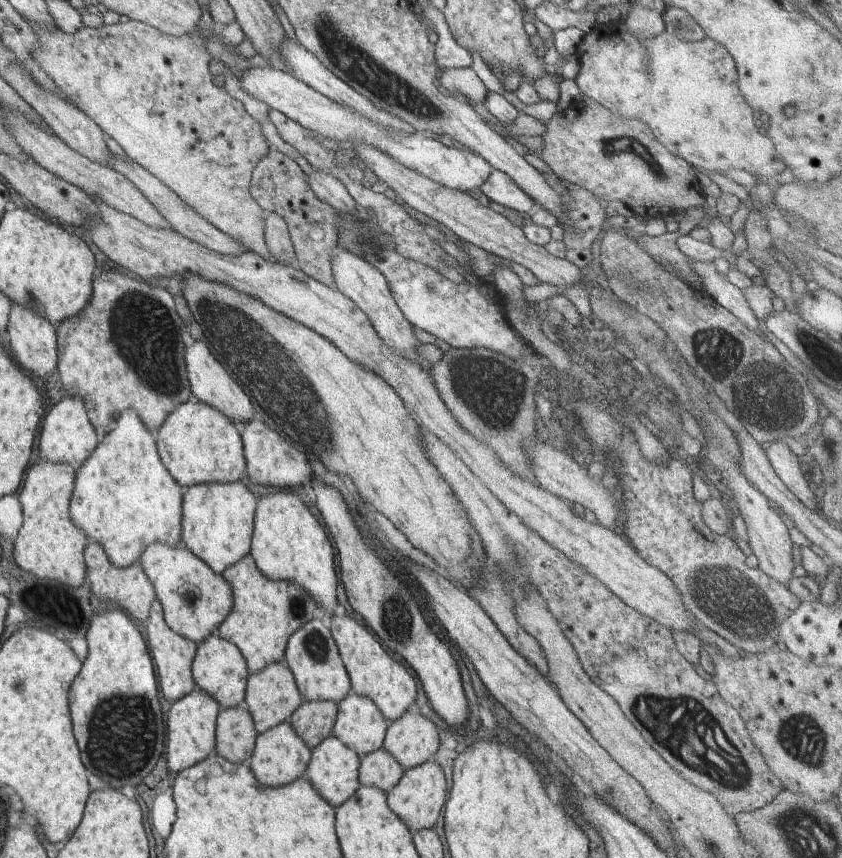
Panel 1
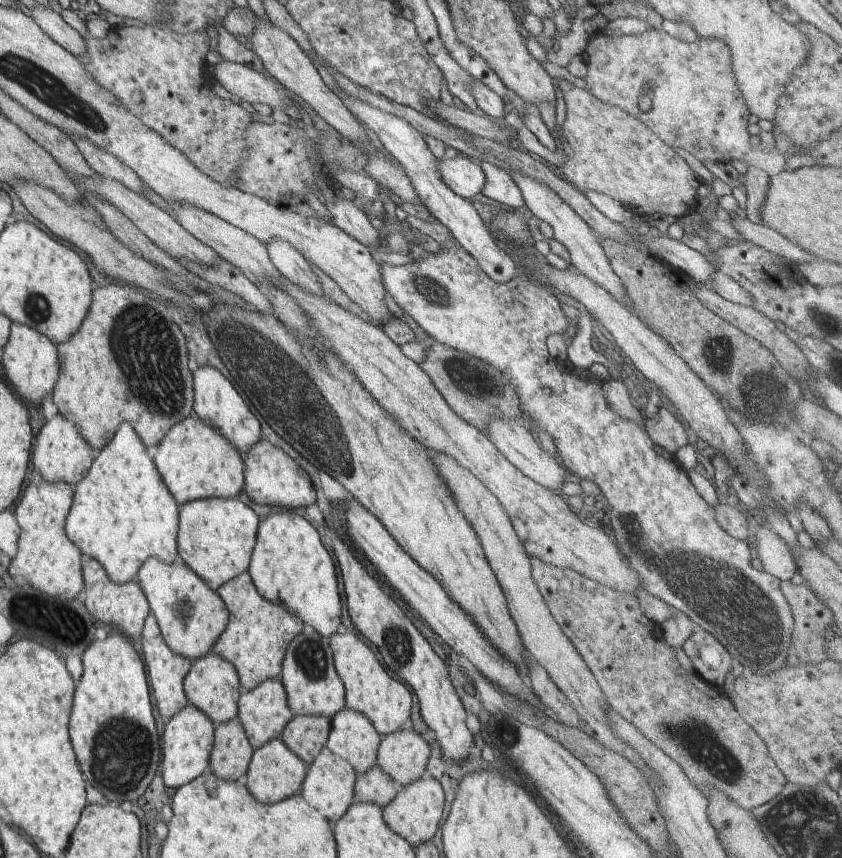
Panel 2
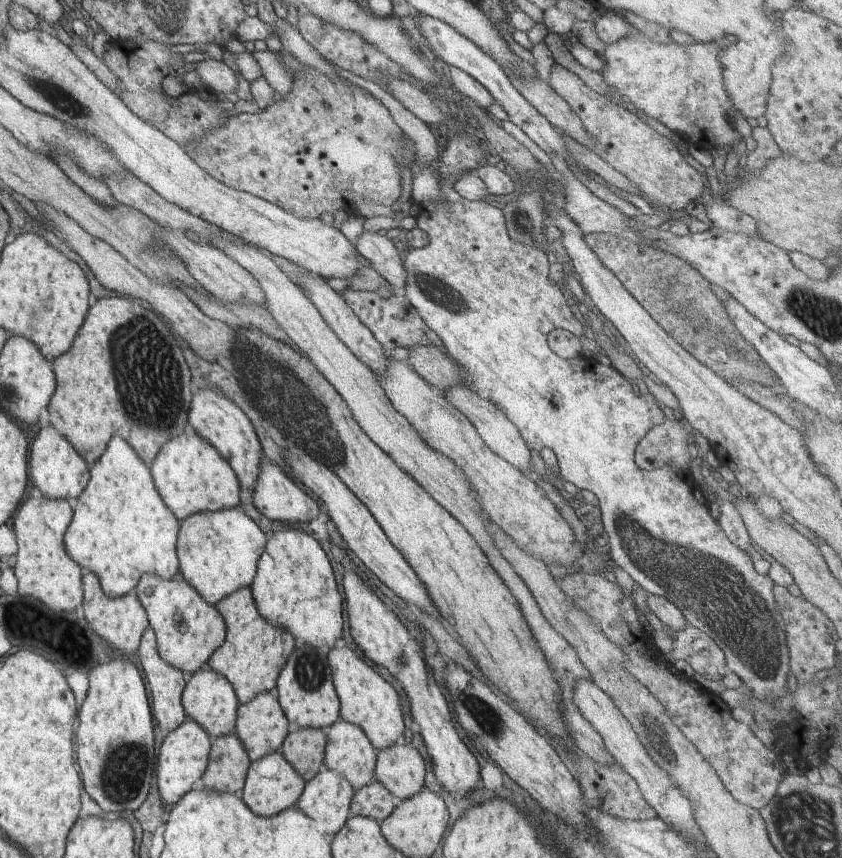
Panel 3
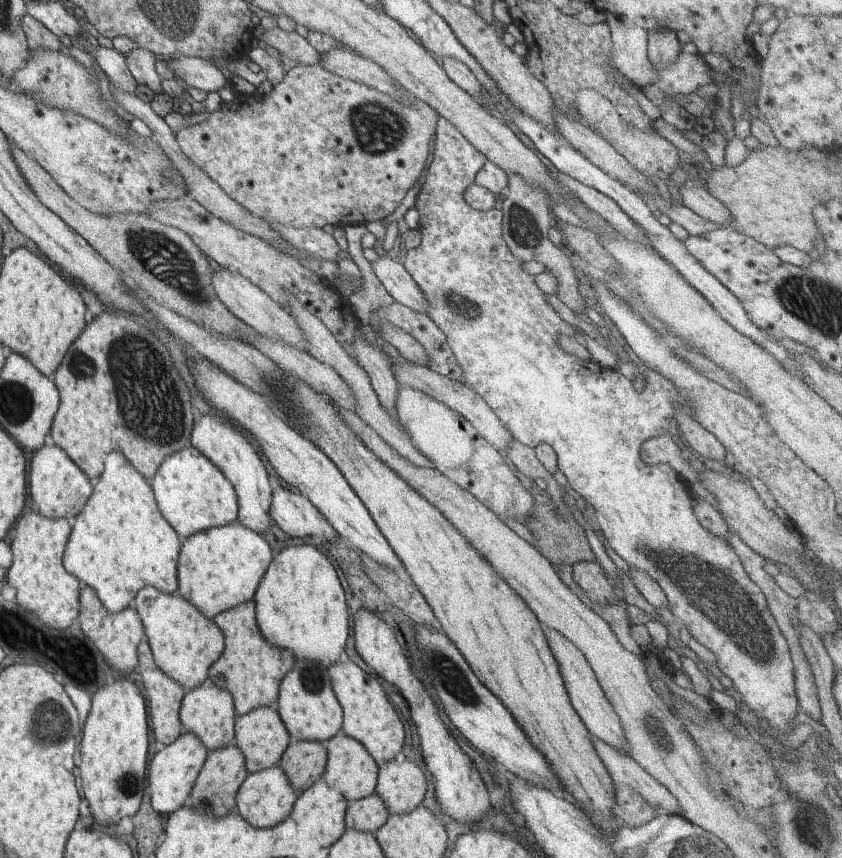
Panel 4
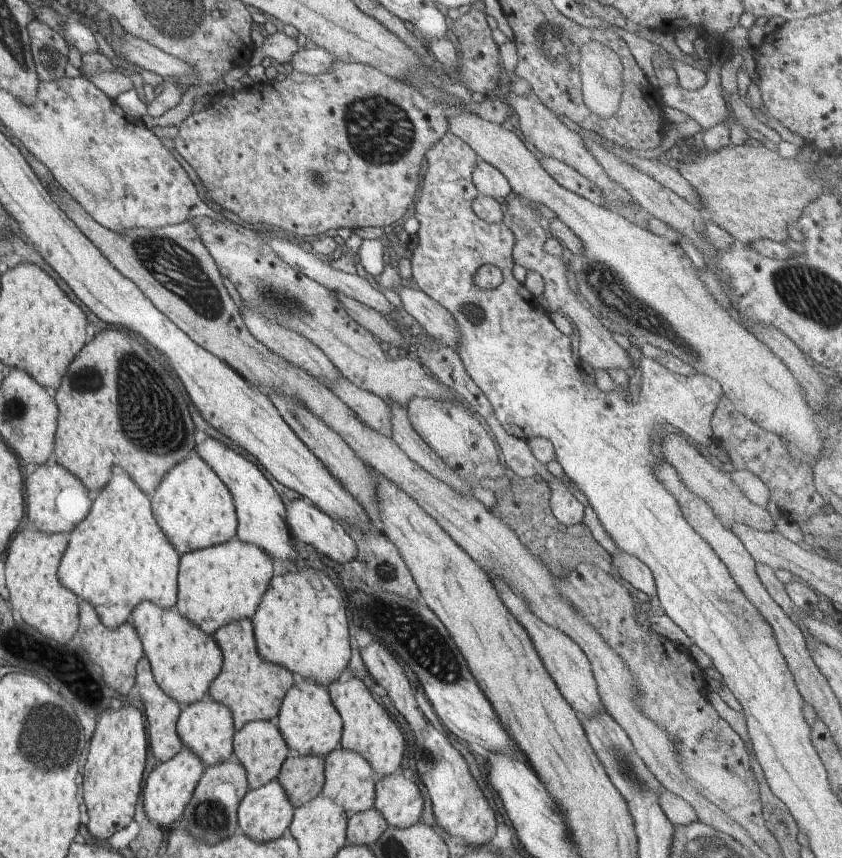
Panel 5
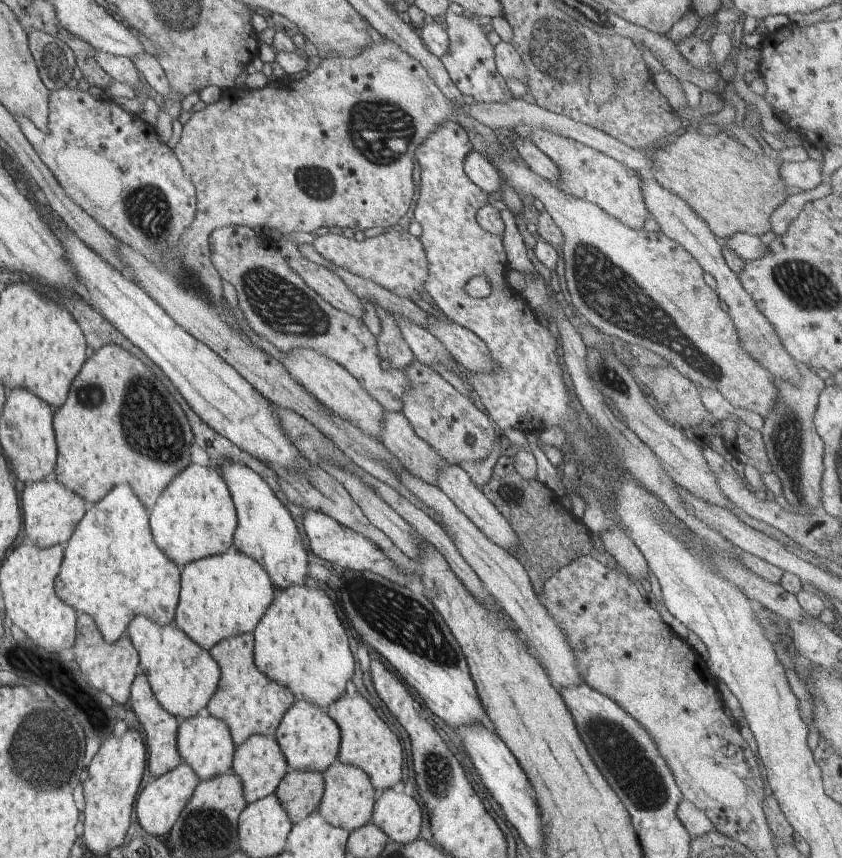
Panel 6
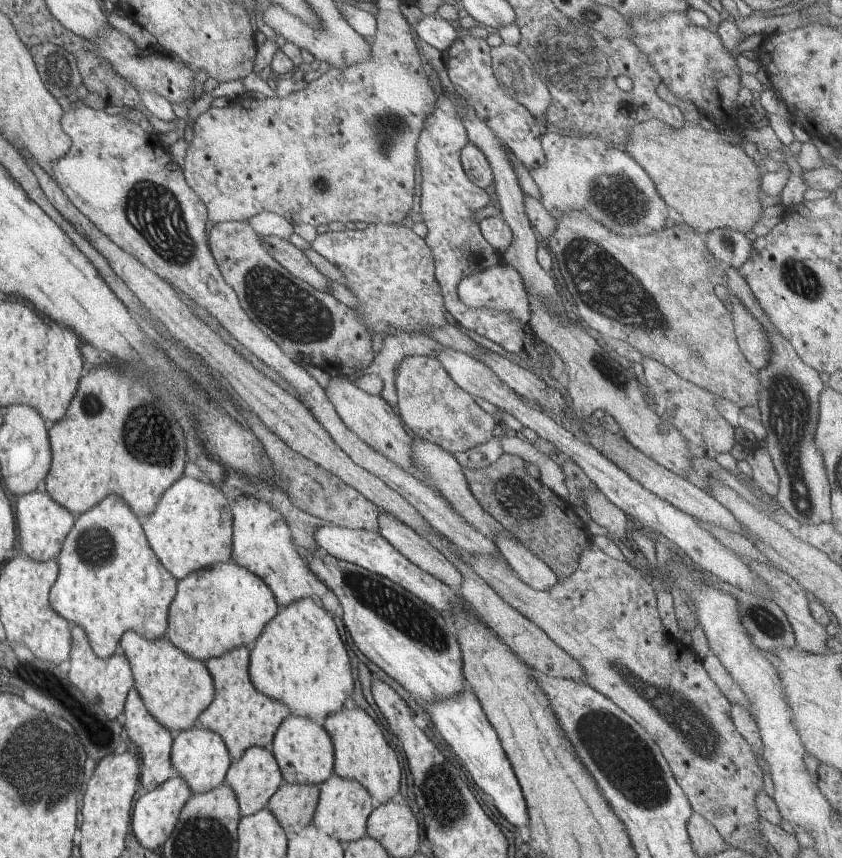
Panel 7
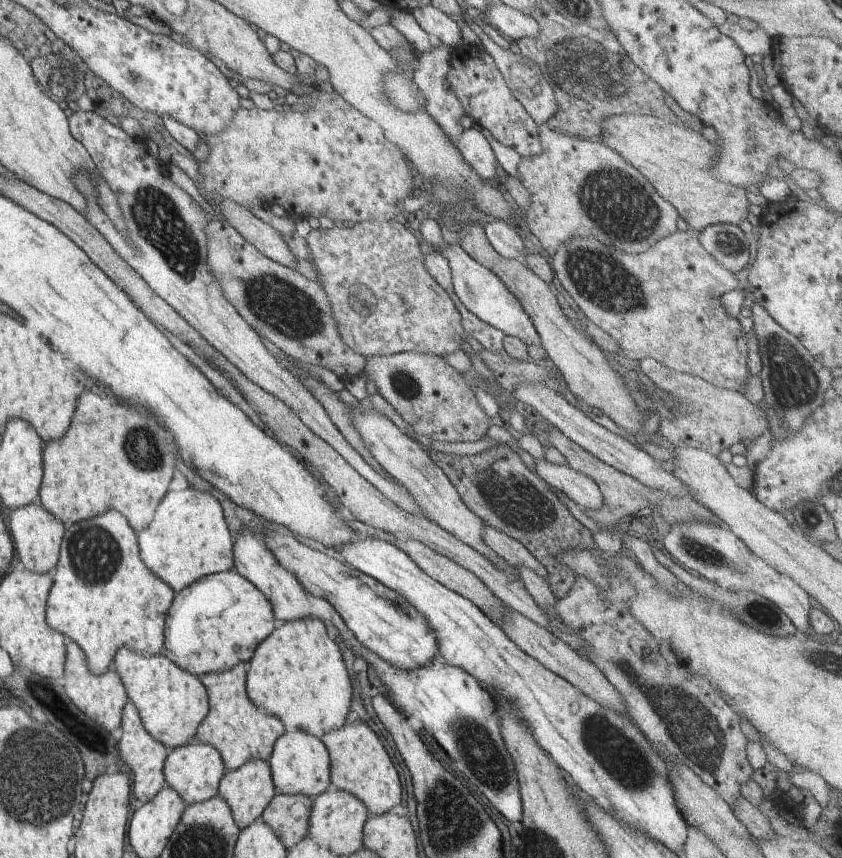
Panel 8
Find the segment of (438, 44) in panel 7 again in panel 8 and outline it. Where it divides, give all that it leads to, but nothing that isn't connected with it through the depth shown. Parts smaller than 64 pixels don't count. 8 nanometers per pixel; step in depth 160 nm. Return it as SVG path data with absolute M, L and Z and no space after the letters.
M427 5L412 13L416 23L428 35L437 37L446 47L452 50L458 47L458 44L463 44L461 36L462 21L453 17L447 16L438 10L438 8Z

